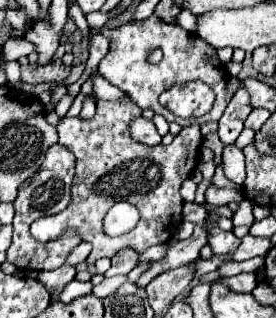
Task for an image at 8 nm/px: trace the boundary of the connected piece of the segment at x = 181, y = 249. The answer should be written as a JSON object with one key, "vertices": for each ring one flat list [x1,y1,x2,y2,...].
{"vertices":[[195,226,195,232,191,238,187,240,171,240,167,242,167,254,163,260,159,262,153,262,139,278,137,278,137,286,139,288,145,288,153,278,157,278,159,274,163,272,169,272,169,270,175,270,175,268,181,268,193,260,197,260,199,256,199,250,201,246,207,244,207,230,201,228,201,226]]}

